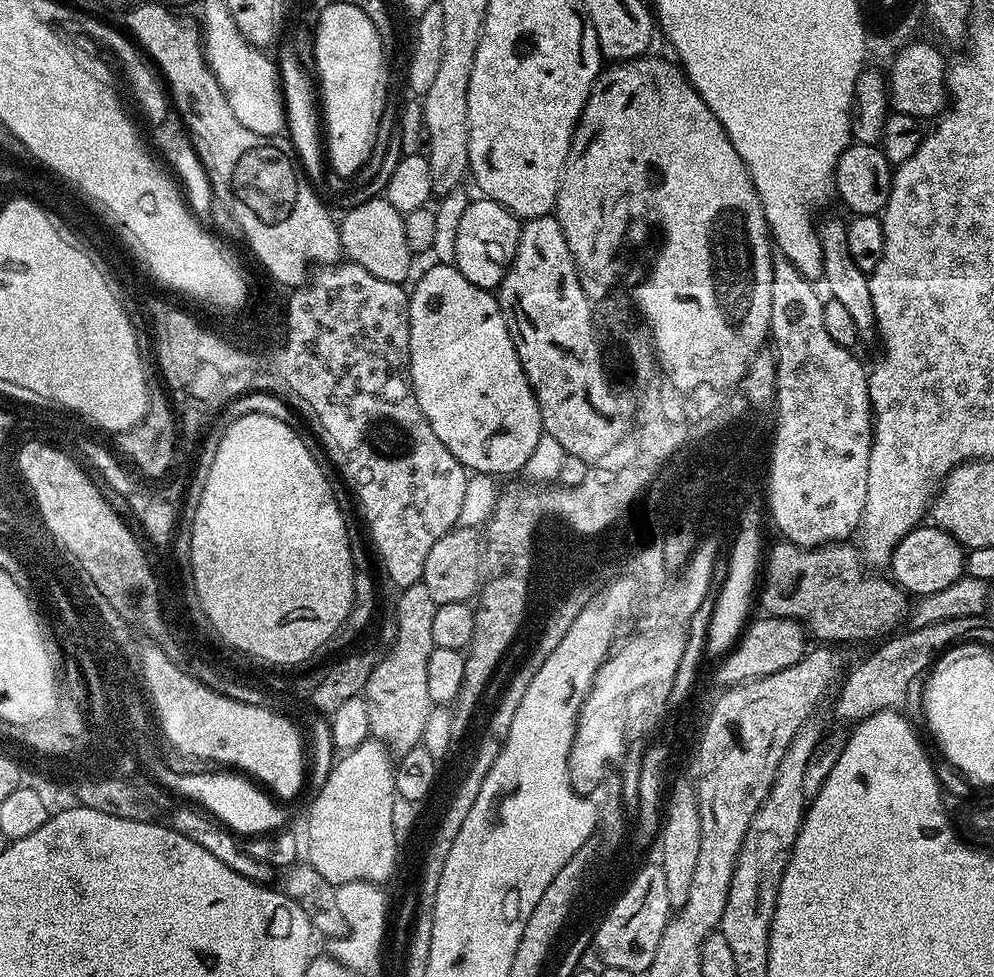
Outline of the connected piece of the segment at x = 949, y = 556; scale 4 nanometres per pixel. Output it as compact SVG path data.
M917 526L905 534L902 542L898 542L898 546L892 551L890 565L891 579L916 598L946 590L946 586L950 586L966 572L966 552L962 545L941 528L924 527Z

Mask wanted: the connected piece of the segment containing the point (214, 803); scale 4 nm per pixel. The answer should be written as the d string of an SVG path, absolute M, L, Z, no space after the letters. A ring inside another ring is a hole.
M232 770L212 771L216 772L192 772L189 776L178 777L177 790L182 795L189 796L193 805L199 806L221 824L231 828L233 833L272 834L285 827L285 805L273 799L263 787L257 786L251 779L240 782L240 774Z

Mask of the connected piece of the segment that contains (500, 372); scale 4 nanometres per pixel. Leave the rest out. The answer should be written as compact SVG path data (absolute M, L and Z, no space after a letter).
M452 264L431 265L432 272L410 288L410 362L408 374L426 422L430 422L438 442L462 462L469 473L485 472L503 478L511 472L519 473L534 454L538 438L545 435L544 423L536 392L520 365L508 319L497 297L489 289L474 286Z

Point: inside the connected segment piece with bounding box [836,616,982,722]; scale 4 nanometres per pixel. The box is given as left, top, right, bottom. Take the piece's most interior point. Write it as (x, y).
(880, 683)

